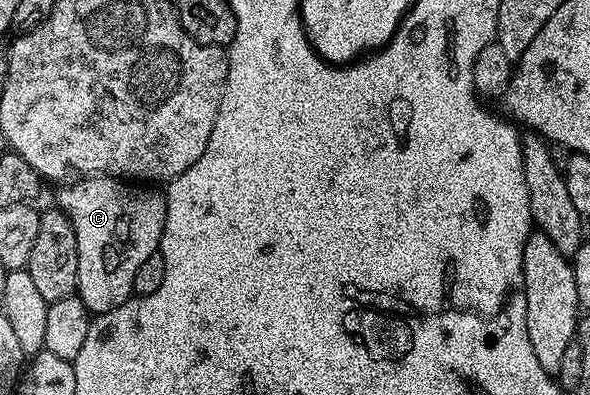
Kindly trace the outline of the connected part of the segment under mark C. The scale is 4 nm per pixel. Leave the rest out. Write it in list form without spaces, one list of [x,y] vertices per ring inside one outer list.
[[[112,175],[81,177],[62,187],[65,188],[58,193],[55,203],[68,215],[75,229],[79,253],[76,294],[85,302],[85,308],[91,313],[104,313],[115,309],[133,295],[133,282],[139,265],[143,265],[143,261],[147,261],[147,257],[151,257],[160,248],[161,234],[165,228],[164,194],[160,190],[134,185]]]

